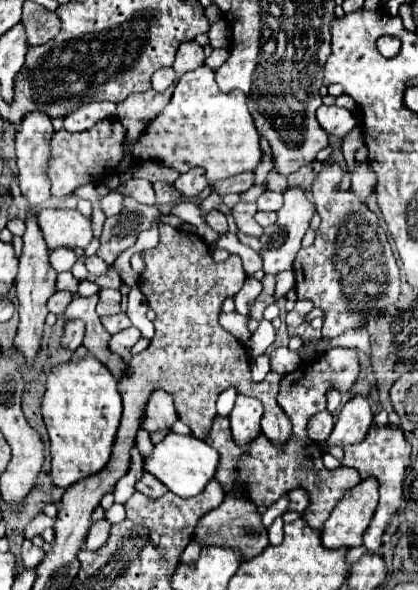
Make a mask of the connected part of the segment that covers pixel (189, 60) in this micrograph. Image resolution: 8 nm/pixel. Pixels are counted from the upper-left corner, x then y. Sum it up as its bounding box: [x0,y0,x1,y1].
[174,42,204,78]

